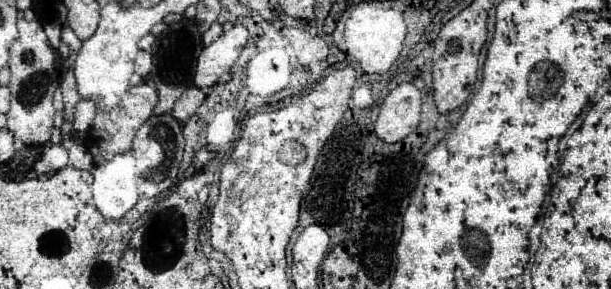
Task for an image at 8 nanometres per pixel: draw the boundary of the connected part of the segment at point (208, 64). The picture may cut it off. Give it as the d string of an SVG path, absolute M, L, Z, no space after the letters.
M235 25L231 31L223 33L217 41L207 45L197 61L195 85L201 89L213 87L221 79L221 75L233 67L247 41L249 41L247 29Z

